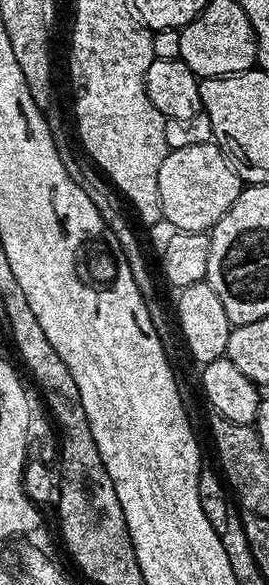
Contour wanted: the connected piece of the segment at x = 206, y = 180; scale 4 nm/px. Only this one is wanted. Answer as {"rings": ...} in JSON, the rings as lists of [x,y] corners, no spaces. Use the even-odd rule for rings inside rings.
{"rings":[[[214,142],[173,148],[158,170],[160,214],[178,232],[208,232],[230,210],[241,191],[240,176]]]}

